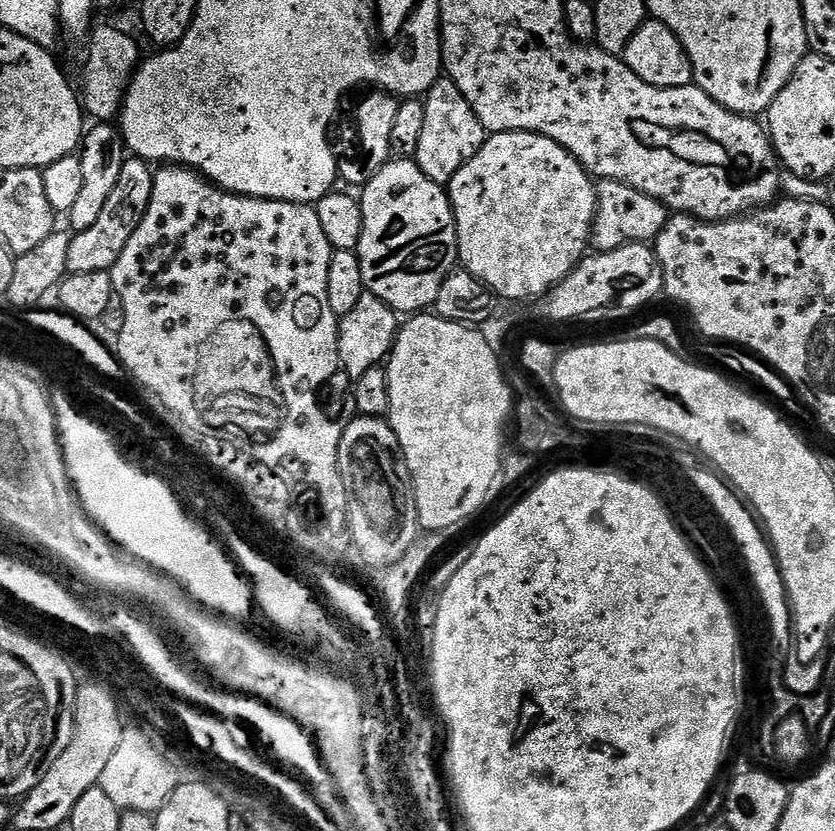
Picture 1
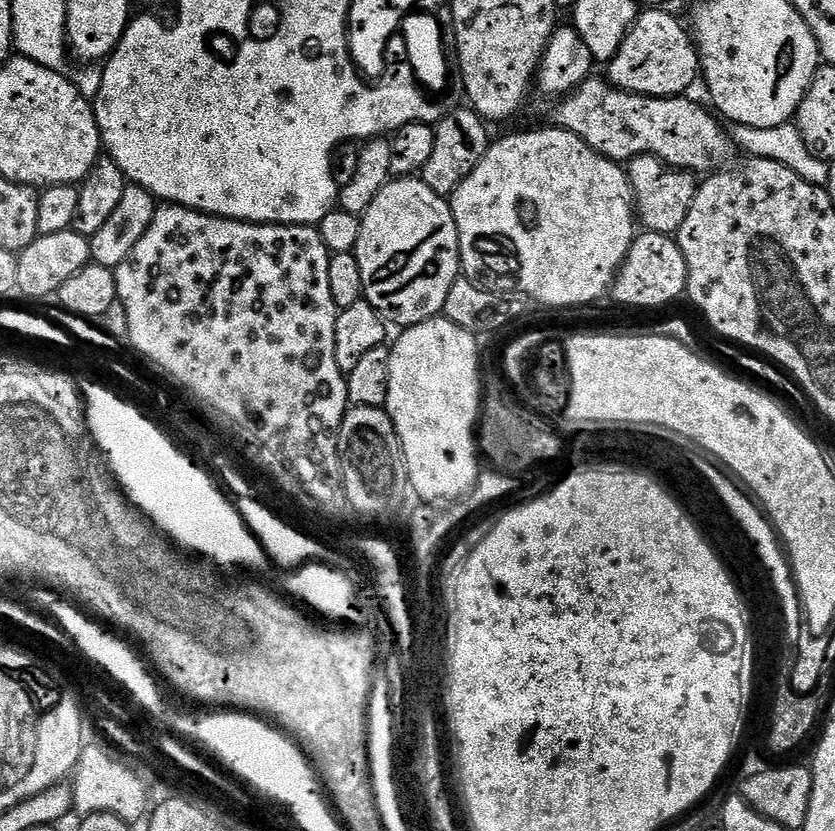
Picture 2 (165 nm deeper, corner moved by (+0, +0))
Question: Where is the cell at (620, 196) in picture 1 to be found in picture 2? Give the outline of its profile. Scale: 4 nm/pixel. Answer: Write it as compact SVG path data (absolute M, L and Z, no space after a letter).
M635 156L633 160L627 161L626 171L639 223L650 232L667 236L675 234L682 222L686 222L686 214L690 214L698 187L697 177L691 172L668 167L657 156Z

